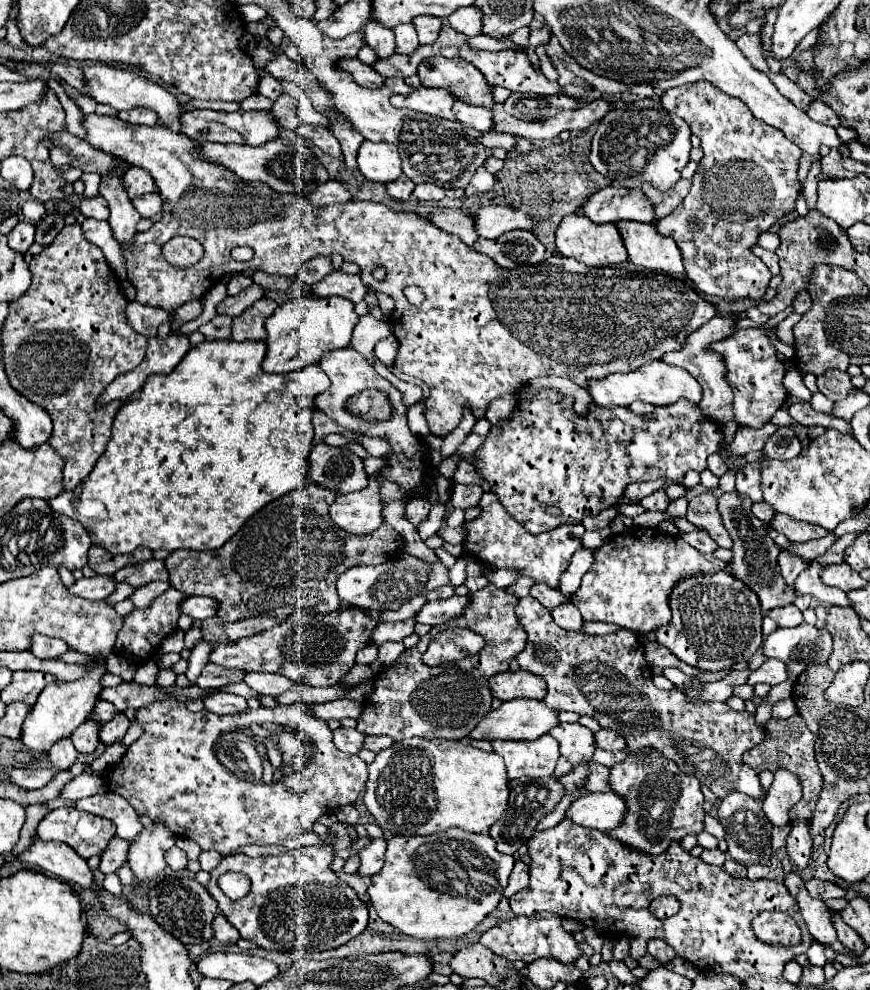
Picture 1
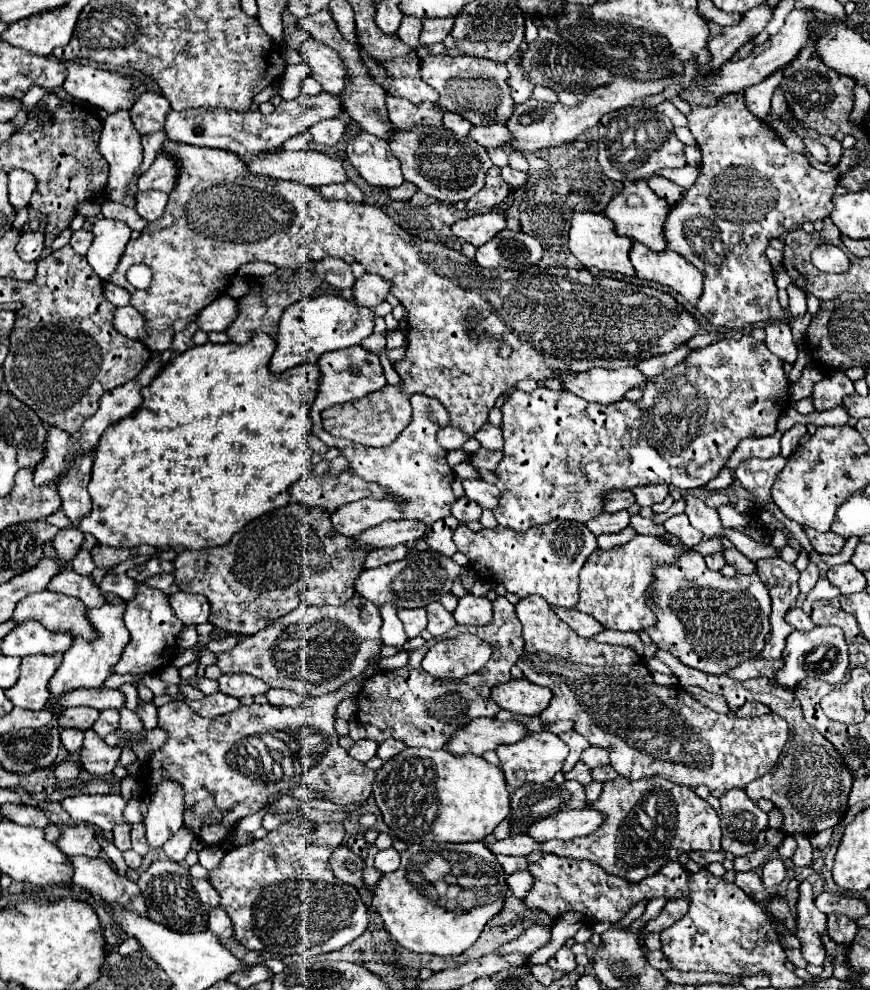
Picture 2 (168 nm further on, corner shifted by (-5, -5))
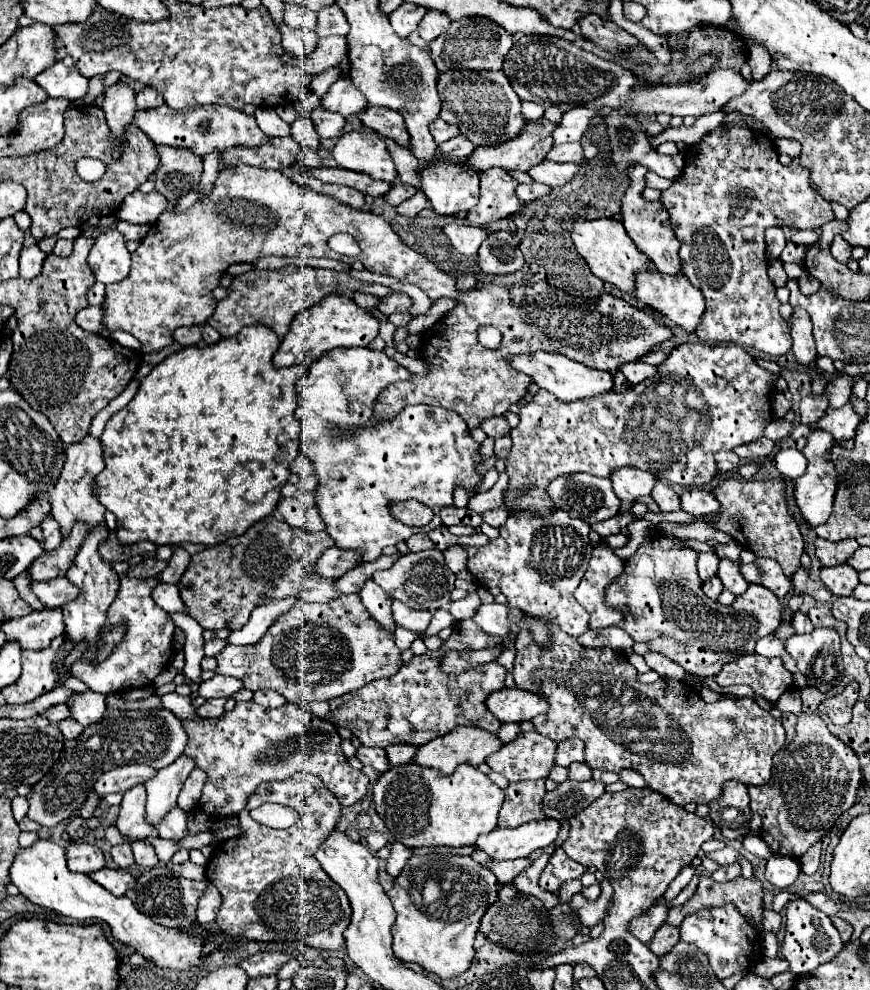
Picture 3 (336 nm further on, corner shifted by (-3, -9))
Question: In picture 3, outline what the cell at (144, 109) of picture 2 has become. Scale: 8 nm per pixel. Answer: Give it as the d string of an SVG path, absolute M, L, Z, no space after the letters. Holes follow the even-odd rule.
M146 86L144 90L140 90L140 92L136 94L136 106L138 106L138 108L158 108L158 106L162 106L162 104L164 104L162 94L160 94L158 90L150 88L150 86Z

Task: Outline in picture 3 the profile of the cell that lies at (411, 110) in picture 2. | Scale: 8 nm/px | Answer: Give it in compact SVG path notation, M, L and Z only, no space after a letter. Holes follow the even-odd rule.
M368 106L364 112L358 114L362 126L378 132L384 138L394 140L398 146L408 146L410 136L406 134L404 120L398 112L382 108L382 106Z

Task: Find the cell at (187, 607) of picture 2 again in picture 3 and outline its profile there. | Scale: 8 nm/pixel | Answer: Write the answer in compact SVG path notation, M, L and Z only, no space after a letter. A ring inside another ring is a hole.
M158 582L154 592L152 592L152 600L164 610L164 612L186 612L186 606L182 604L180 592L176 584L162 584Z

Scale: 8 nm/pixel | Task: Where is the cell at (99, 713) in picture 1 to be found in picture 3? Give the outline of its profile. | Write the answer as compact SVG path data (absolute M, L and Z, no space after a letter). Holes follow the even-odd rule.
M56 704L56 706L52 706L52 708L44 710L44 712L40 712L40 716L46 716L50 722L56 724L56 722L68 718L70 712L68 712L68 706L66 706L66 704Z

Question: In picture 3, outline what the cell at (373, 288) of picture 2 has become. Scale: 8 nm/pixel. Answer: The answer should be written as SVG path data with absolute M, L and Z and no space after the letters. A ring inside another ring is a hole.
M394 292L392 296L388 296L388 298L380 300L376 308L378 308L382 314L390 316L390 314L394 314L394 312L408 312L408 310L410 310L410 306L412 306L412 298L410 298L408 294Z

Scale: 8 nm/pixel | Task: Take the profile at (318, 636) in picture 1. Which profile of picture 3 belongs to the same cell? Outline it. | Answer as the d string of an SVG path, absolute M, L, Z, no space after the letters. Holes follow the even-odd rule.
M358 594L340 596L340 600L330 602L300 600L268 628L258 644L228 644L216 660L216 674L234 676L252 692L264 688L276 690L290 704L332 700L362 688L370 680L394 676L402 666L394 634L386 632L366 612Z

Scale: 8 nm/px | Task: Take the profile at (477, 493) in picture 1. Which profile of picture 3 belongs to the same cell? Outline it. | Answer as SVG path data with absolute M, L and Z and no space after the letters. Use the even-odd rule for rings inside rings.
M456 506L442 508L440 518L442 518L442 524L444 524L444 526L464 524L464 526L478 528L478 526L482 524L482 516L476 514L476 512L470 512L470 508L456 508Z

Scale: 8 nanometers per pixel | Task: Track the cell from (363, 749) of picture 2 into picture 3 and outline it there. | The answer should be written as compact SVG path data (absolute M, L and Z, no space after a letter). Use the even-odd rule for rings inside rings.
M360 746L358 752L356 752L356 758L362 762L362 764L368 764L372 768L376 768L380 774L388 772L392 768L392 764L388 762L388 756L386 756L386 750L384 748L368 748L368 746Z

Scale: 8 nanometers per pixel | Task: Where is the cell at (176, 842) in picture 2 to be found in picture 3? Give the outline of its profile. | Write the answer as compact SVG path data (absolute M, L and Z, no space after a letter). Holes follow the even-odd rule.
M176 806L162 818L162 824L156 826L156 832L160 838L180 840L186 836L186 820L188 820L186 812L180 806Z

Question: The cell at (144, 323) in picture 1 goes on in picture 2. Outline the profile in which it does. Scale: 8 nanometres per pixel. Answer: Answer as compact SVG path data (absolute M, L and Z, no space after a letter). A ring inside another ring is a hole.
M132 306L116 308L114 326L120 334L124 334L132 340L144 340L144 336L148 336L148 326L144 324L144 318Z

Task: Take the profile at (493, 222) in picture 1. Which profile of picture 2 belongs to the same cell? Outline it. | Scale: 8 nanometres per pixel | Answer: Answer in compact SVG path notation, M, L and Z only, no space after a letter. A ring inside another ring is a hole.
M486 212L486 214L476 214L464 220L458 220L452 226L452 232L462 238L464 242L472 242L474 246L482 246L492 236L502 232L506 228L506 218L498 212Z

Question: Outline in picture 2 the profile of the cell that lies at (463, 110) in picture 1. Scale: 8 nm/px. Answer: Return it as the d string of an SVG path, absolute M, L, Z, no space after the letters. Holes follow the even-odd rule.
M448 112L444 116L444 128L452 130L458 136L468 136L468 132L472 130L472 124L468 124L468 120L464 120L464 116L454 116L454 112Z

